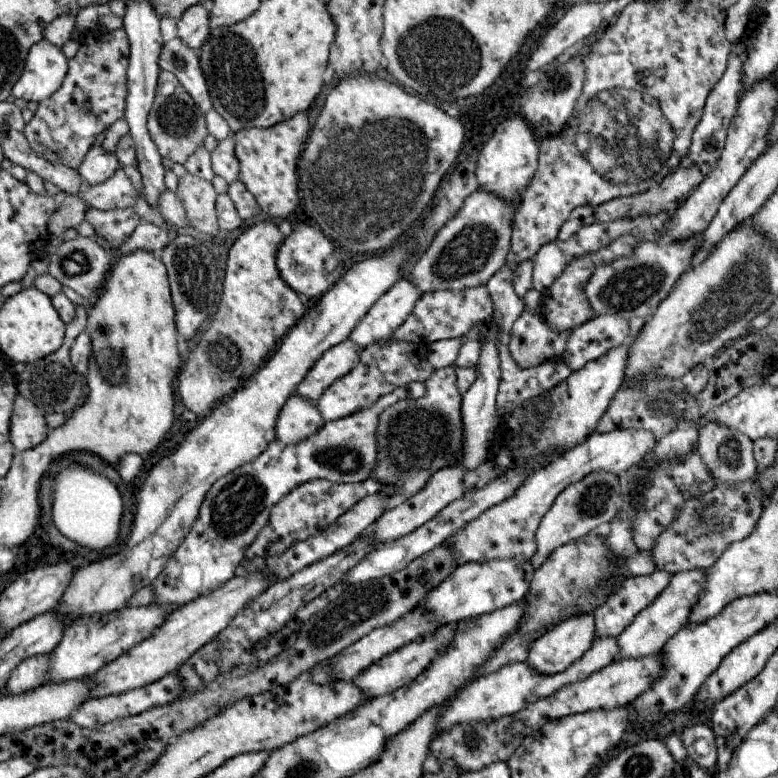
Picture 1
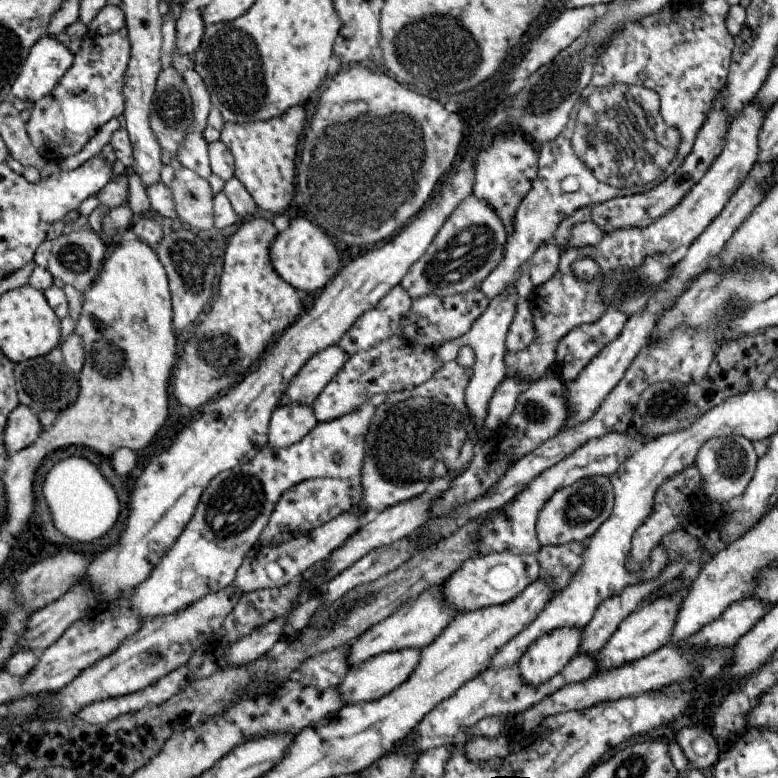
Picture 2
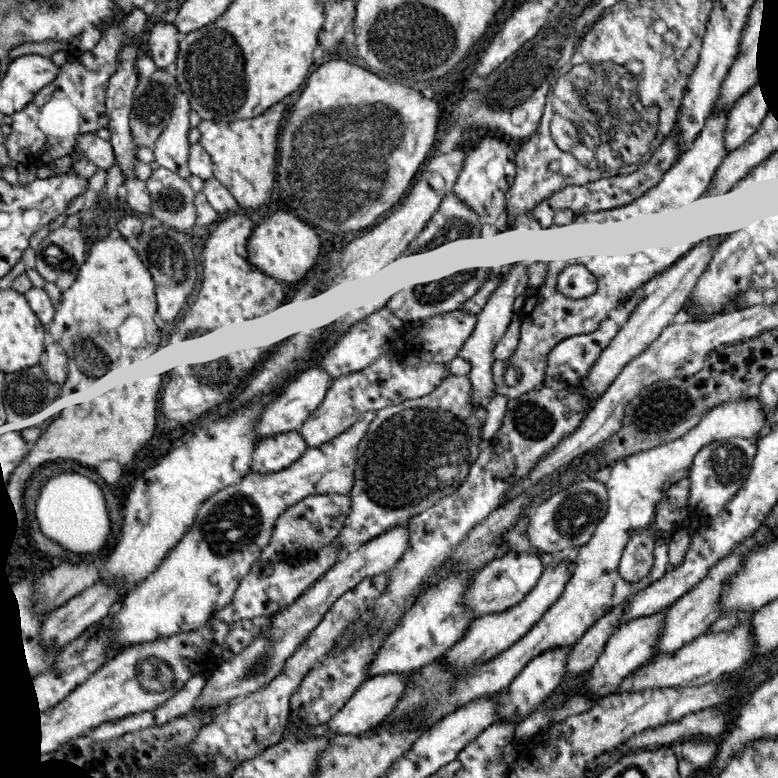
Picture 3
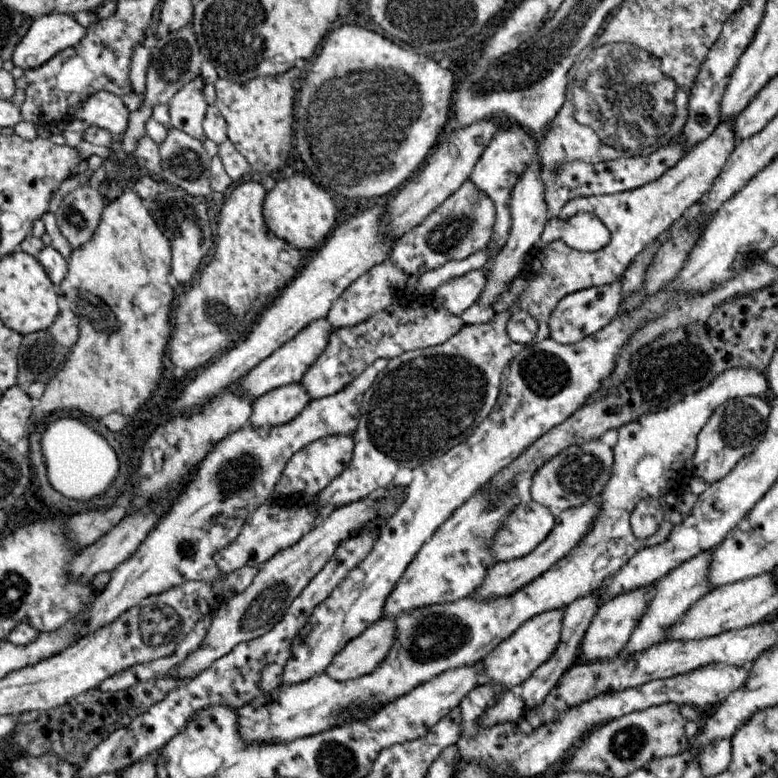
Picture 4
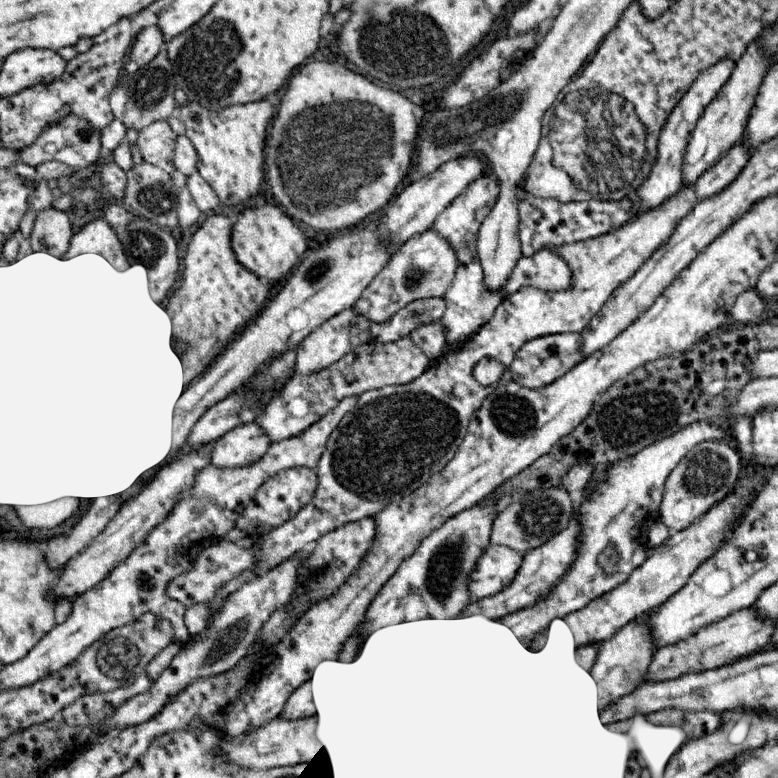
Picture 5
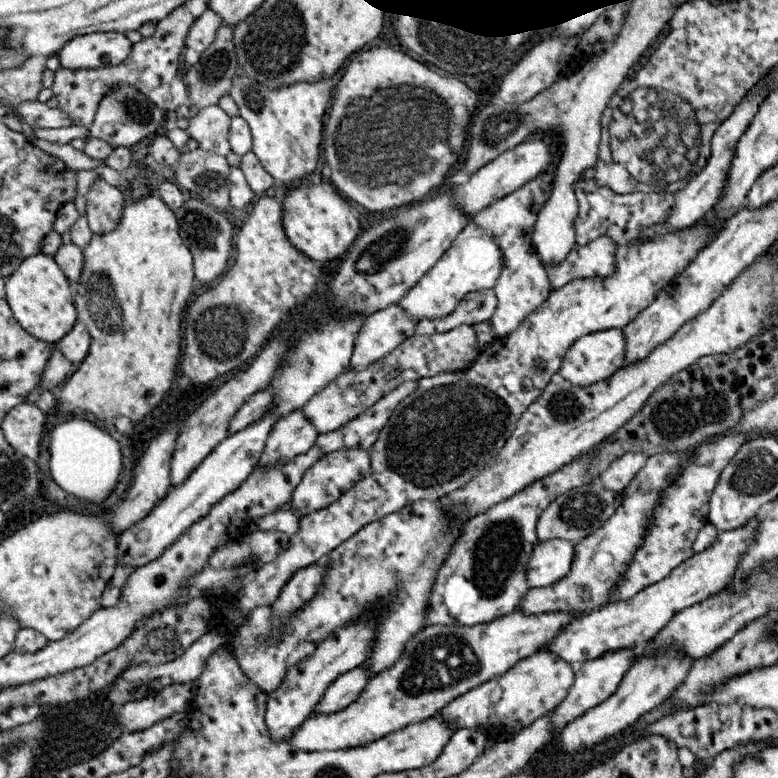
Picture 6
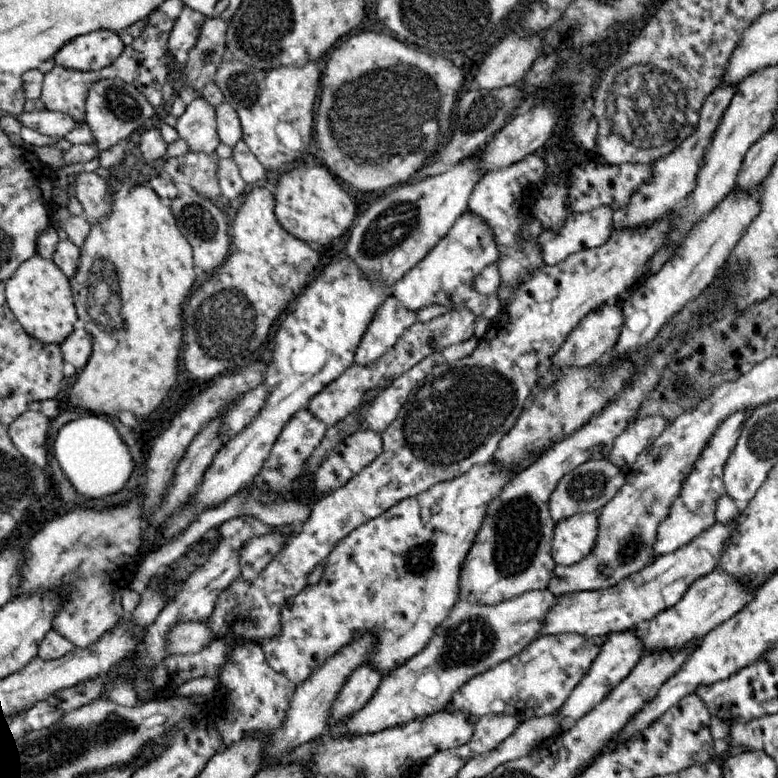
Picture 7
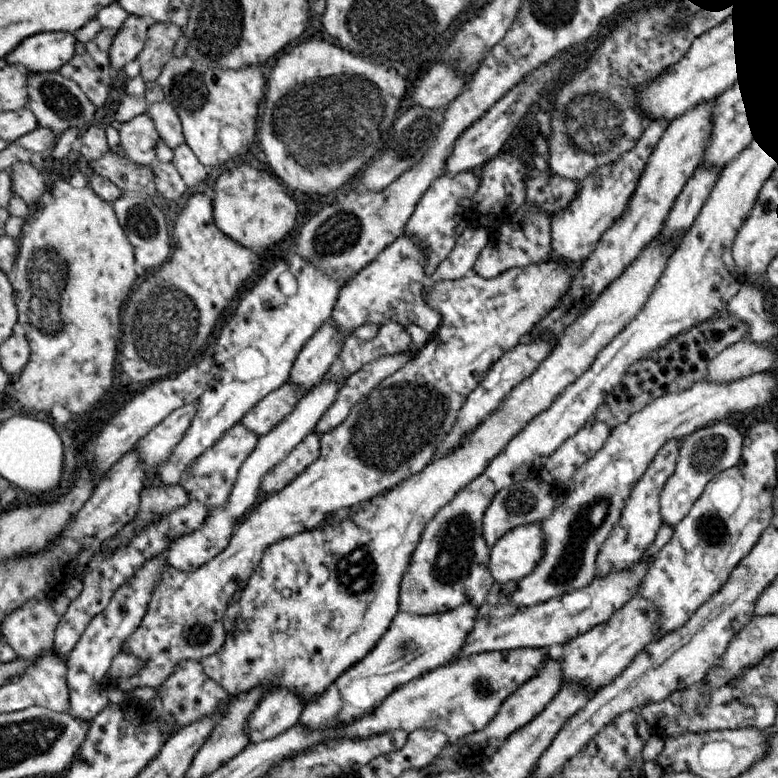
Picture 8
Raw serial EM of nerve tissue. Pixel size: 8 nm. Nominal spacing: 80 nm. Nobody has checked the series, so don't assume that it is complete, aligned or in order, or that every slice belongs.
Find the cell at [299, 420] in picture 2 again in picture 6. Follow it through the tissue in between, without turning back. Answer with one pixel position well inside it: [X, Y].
[292, 436]

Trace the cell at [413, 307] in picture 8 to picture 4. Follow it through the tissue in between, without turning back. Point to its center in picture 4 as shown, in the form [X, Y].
[460, 229]

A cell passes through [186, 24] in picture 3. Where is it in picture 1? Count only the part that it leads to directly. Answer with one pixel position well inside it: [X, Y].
[235, 5]

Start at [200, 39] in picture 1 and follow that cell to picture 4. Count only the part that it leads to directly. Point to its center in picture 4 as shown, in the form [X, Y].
[177, 10]

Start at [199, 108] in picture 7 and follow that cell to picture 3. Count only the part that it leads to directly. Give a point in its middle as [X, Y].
[171, 151]

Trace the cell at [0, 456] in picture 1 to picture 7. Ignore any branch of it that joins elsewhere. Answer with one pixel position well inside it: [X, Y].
[12, 369]

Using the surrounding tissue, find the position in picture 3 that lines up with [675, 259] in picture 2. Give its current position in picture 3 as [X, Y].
[667, 270]

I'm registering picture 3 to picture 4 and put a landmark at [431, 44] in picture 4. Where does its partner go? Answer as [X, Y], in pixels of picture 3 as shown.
[410, 71]

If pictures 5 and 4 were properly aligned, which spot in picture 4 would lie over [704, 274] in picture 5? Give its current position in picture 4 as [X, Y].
[733, 227]

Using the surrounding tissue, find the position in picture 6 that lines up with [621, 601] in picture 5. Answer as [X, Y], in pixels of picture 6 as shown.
[668, 597]

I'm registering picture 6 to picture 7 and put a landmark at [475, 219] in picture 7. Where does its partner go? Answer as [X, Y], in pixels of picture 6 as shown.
[476, 238]

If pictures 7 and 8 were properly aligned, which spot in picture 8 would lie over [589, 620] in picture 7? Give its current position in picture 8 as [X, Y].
[523, 636]

